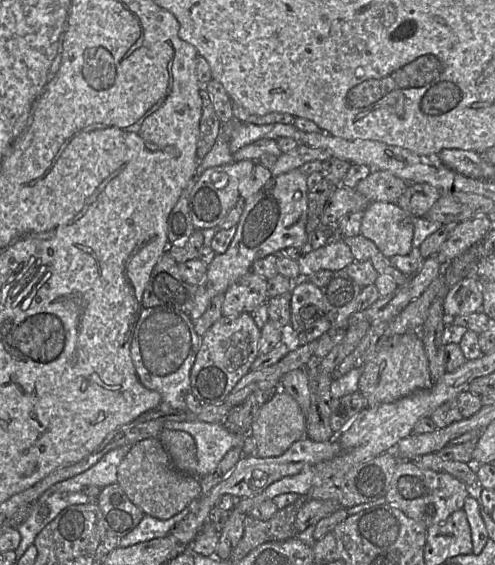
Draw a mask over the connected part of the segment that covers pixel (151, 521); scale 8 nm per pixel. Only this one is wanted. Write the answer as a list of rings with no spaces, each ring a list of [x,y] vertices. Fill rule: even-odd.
[[[191,505],[179,514],[167,520],[160,520],[144,515],[141,522],[130,533],[118,539],[118,547],[125,548],[138,543],[162,538],[171,533],[172,529],[185,519],[191,511]]]

